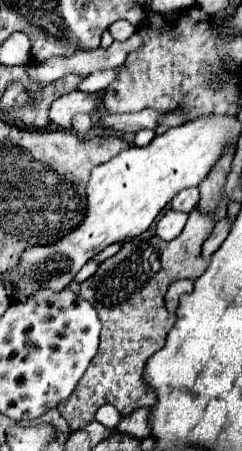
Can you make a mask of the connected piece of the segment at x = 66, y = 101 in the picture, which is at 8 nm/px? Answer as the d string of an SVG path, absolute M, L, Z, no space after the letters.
M69 92L61 98L57 98L51 104L49 110L49 120L57 126L57 128L65 128L71 130L71 118L79 112L93 112L99 108L99 96L95 94L85 94L85 92Z

